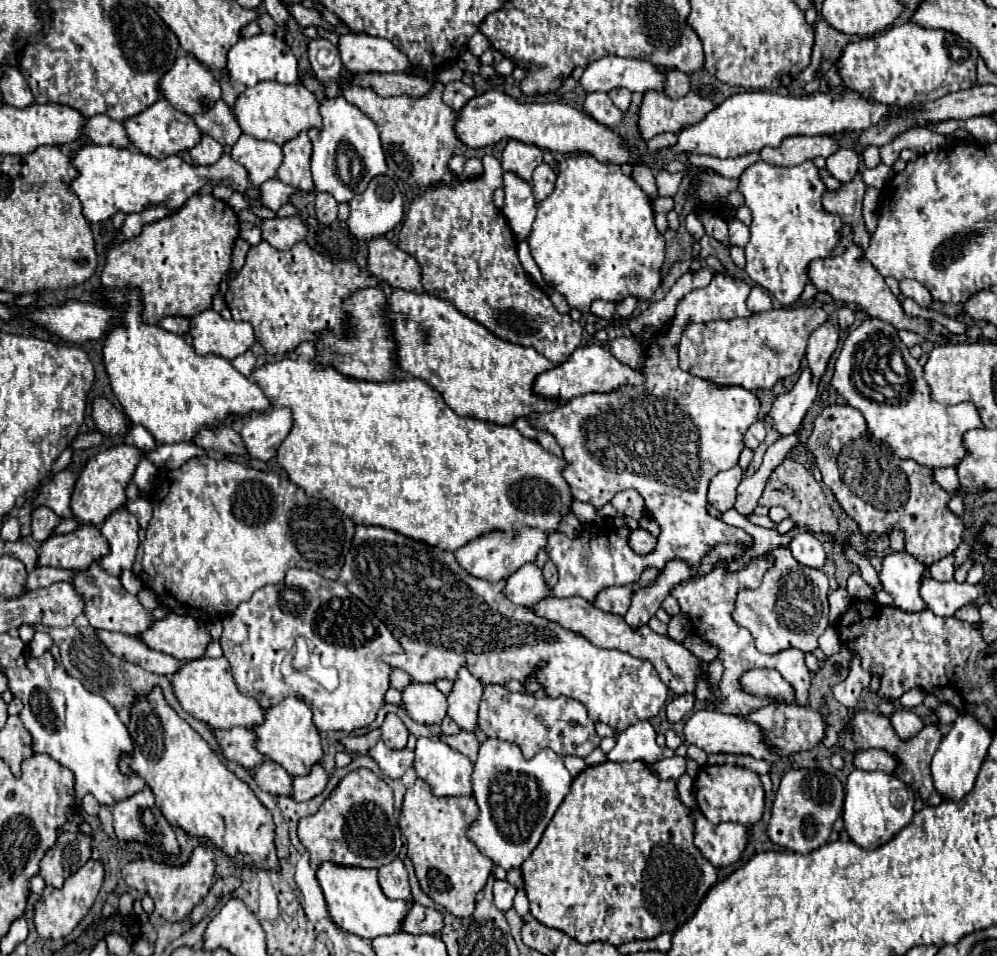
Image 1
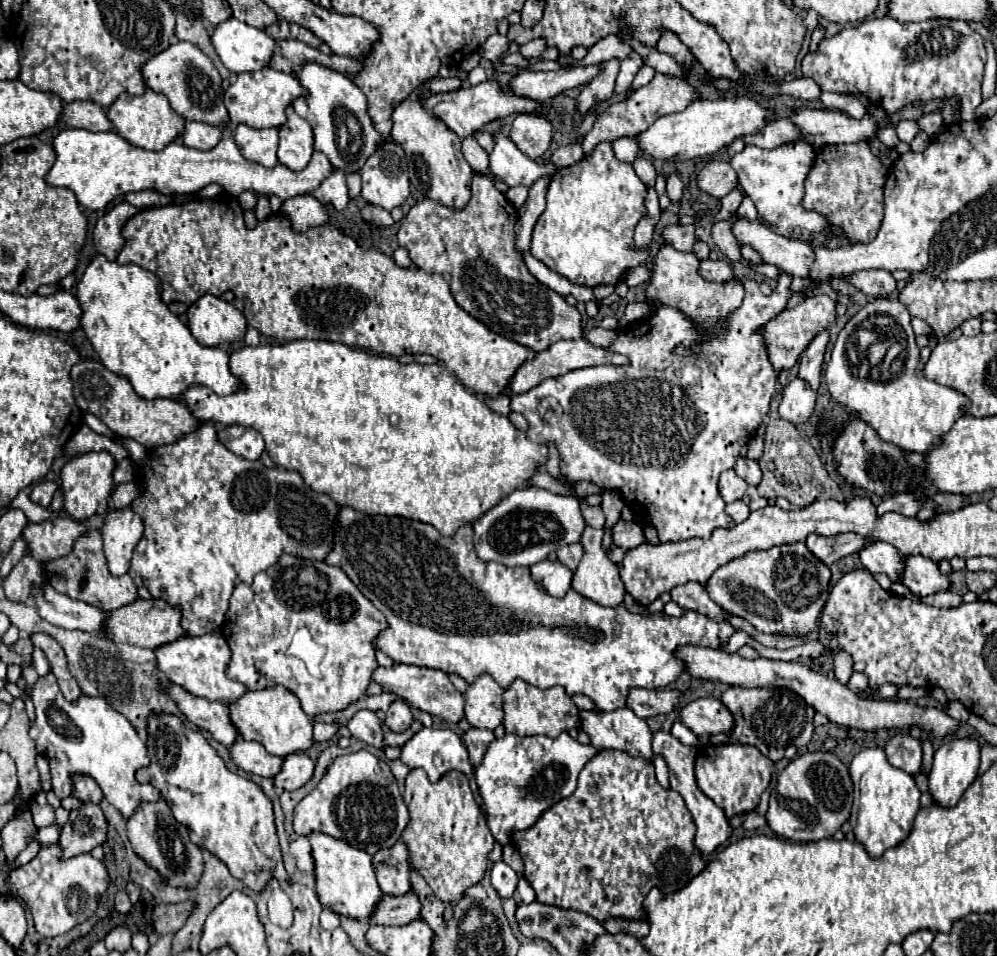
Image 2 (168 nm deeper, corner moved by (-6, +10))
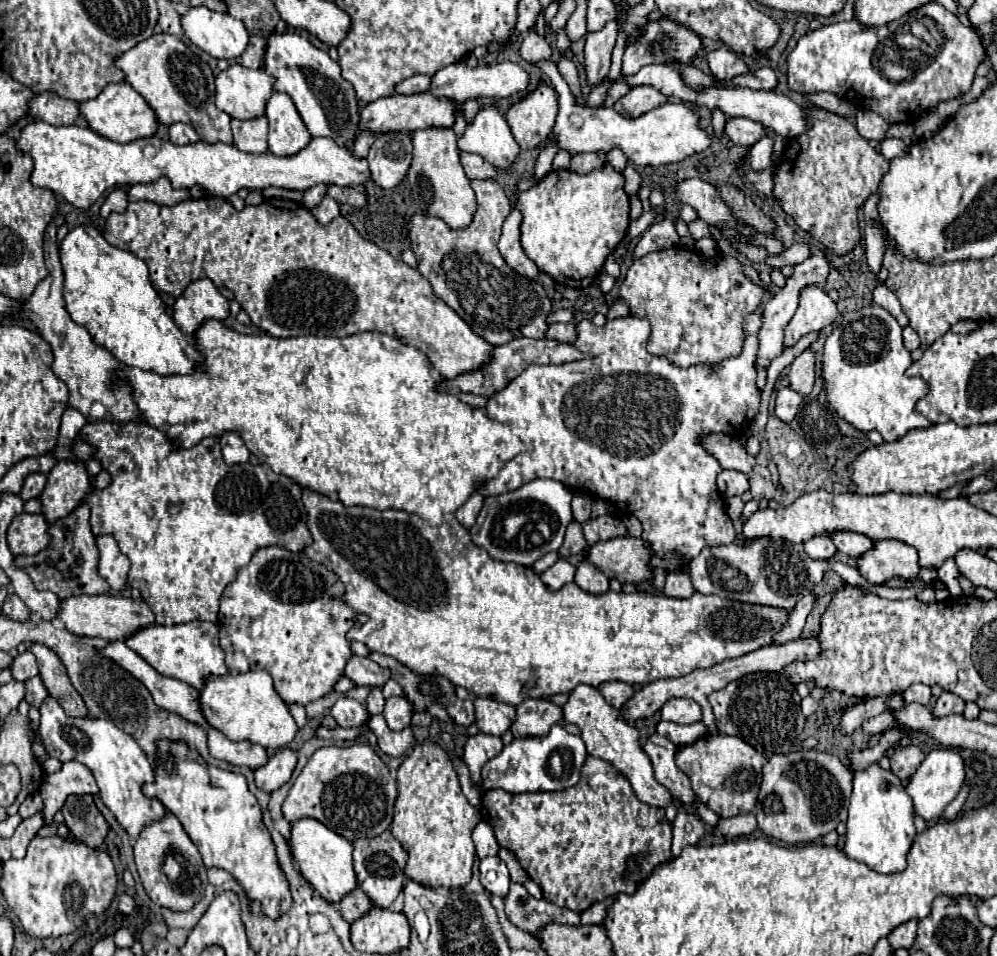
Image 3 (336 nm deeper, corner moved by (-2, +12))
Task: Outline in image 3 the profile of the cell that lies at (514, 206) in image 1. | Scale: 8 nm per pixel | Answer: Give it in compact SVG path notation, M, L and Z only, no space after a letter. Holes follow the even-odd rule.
M494 105L478 109L472 123L466 125L464 135L458 139L460 151L476 153L500 169L508 169L518 157L520 147L504 119Z

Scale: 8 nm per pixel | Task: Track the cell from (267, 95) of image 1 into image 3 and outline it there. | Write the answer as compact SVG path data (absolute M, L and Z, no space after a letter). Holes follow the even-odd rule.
M230 63L226 71L220 71L216 75L216 107L224 113L228 113L234 119L254 119L264 115L266 101L272 95L274 77L270 77L264 69L248 69L236 63Z

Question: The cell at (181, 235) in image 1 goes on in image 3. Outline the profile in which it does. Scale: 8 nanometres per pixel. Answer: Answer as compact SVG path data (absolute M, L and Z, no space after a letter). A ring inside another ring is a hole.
M200 197L172 207L134 201L124 213L110 213L102 233L110 245L130 251L148 265L150 283L158 293L180 297L188 283L210 277L216 287L228 287L252 323L272 337L348 337L360 331L386 331L398 335L398 339L406 339L406 345L420 349L430 359L432 369L446 379L482 367L492 349L454 309L434 295L430 281L418 269L408 267L376 243L358 235L348 219L338 217L328 225L320 225L316 217L296 201L268 199L258 207L246 205L242 211L236 211L220 197L212 197L212 205L208 205L208 197Z

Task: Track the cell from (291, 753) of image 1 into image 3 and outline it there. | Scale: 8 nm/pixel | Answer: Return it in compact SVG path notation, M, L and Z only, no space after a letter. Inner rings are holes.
M248 671L248 673L226 673L226 675L210 675L200 689L200 711L210 727L222 731L230 741L250 741L258 743L266 749L286 747L298 727L286 707L286 703L278 697L272 685L272 677L264 671Z

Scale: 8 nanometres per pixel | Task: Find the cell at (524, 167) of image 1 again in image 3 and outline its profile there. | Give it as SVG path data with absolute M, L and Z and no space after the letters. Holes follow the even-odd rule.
M540 83L524 99L514 103L506 111L506 121L514 133L520 149L534 149L540 143L546 143L552 125L558 115L558 93Z

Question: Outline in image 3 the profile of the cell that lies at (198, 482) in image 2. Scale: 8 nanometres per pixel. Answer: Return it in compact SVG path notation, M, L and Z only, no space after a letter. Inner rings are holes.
M92 421L92 423L86 423L80 429L78 439L86 441L94 449L94 455L92 457L98 459L100 465L102 465L102 469L106 469L112 475L112 483L106 489L94 489L86 497L90 509L92 509L92 515L90 515L92 533L94 533L94 537L112 535L116 539L120 551L130 559L128 585L140 589L142 599L148 603L148 607L156 615L156 623L160 623L160 625L176 625L176 623L188 623L188 621L196 621L196 619L200 619L200 621L216 621L218 601L220 601L220 595L222 595L224 587L234 581L234 577L236 577L236 573L238 573L240 567L248 565L250 555L256 549L270 547L270 545L280 545L280 547L290 549L290 551L302 551L306 545L312 543L310 531L306 529L306 511L304 511L304 505L302 505L302 487L296 485L290 477L284 477L284 475L274 473L266 463L262 463L262 465L240 463L240 465L232 465L232 467L226 465L224 459L222 459L222 449L220 449L218 437L206 437L206 439L202 439L192 449L178 449L178 451L174 451L174 445L158 429L154 429L150 425L144 425L140 421L128 421L128 423L118 423L118 421ZM172 503L180 503L182 505L182 511L178 515L170 515L168 513L168 507Z

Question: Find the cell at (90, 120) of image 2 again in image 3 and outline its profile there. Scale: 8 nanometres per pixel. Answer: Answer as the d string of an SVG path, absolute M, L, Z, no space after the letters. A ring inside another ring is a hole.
M36 93L28 101L28 111L32 117L50 125L74 125L78 117L78 103L60 99L56 93Z

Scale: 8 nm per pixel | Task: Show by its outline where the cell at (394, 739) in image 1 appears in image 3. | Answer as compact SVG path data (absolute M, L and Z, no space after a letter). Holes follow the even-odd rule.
M390 697L390 699L386 699L384 717L392 731L402 731L404 727L410 725L412 707L404 697Z

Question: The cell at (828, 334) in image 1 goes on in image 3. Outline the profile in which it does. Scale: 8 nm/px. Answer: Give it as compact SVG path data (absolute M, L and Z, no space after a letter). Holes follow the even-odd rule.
M806 349L802 355L798 355L790 365L790 389L798 391L802 397L806 397L814 387L814 353Z

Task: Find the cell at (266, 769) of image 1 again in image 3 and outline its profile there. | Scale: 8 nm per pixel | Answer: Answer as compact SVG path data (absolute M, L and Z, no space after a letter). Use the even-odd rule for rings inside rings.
M218 729L208 731L208 751L216 759L250 769L258 769L268 761L264 747L254 745L250 741L230 741Z

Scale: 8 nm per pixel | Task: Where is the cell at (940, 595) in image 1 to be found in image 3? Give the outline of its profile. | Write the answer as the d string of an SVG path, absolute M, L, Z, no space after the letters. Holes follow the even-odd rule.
M896 539L872 541L872 549L856 559L856 567L860 575L874 585L882 585L892 577L914 581L920 571L916 549Z

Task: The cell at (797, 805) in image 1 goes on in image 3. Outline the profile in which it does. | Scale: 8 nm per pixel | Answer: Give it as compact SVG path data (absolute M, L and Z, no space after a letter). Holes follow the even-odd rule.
M820 751L776 753L764 765L754 815L758 819L758 827L772 839L788 845L812 843L834 831L840 821L846 821L850 793L852 773L840 763L840 759Z

